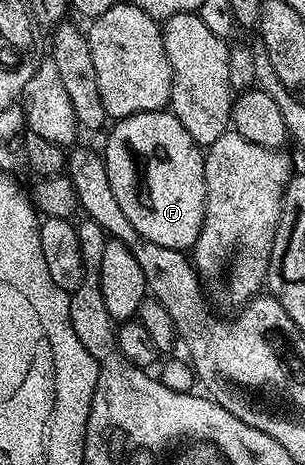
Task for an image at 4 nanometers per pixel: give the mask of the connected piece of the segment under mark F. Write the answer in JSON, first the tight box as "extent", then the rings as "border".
{"extent":[103,111,205,251],"border":[[[171,111],[156,113],[136,113],[120,118],[113,130],[110,128],[109,142],[103,148],[107,179],[115,200],[123,207],[123,215],[139,231],[143,239],[159,247],[171,247],[182,251],[192,250],[199,239],[201,224],[205,222],[205,158],[202,146],[187,135],[183,123]]]}

